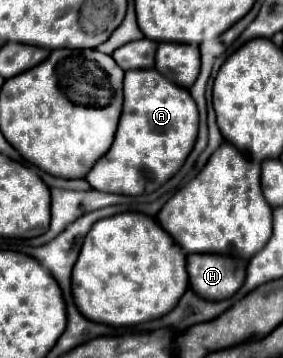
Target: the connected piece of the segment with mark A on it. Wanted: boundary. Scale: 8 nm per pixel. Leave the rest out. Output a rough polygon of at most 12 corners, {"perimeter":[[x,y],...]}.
{"perimeter":[[126,71],[114,143],[86,181],[156,191],[198,133],[188,89]]}

